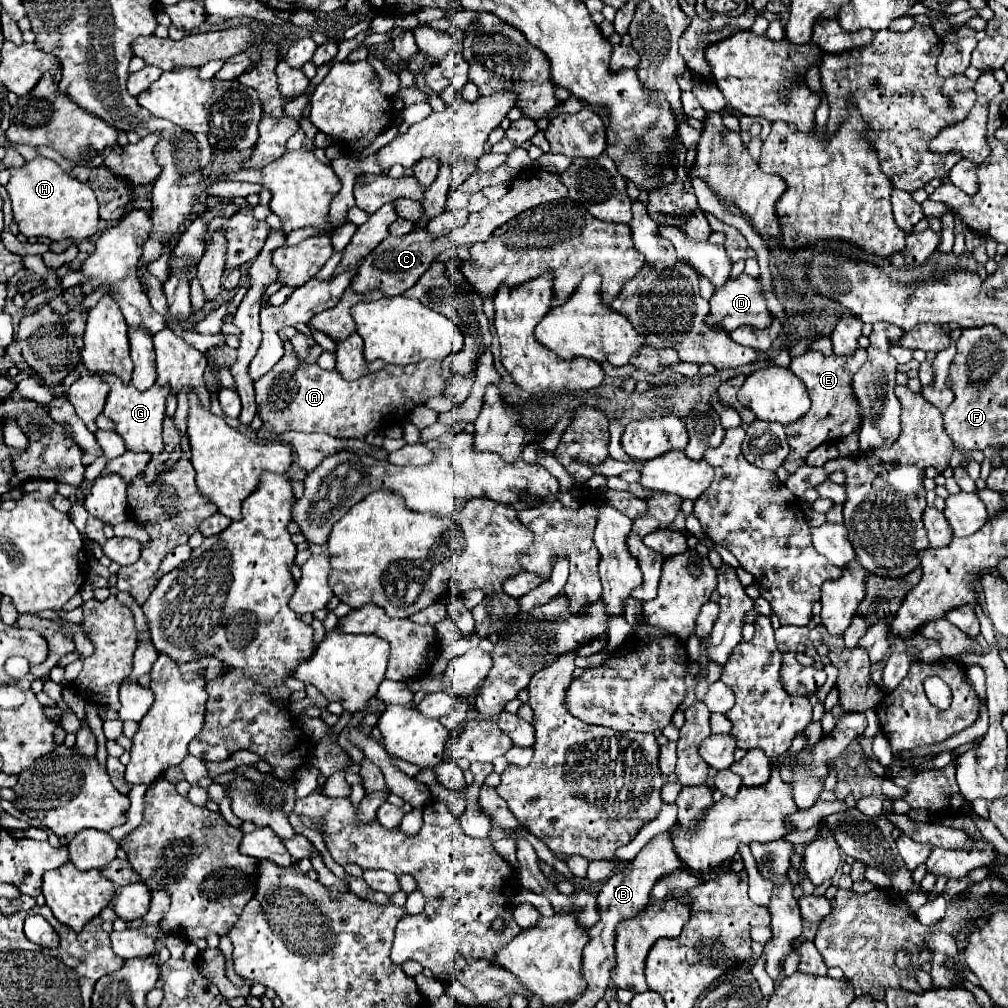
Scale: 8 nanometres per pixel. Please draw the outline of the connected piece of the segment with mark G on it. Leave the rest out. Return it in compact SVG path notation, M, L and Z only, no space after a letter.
M100 374L102 380L110 386L110 392L106 396L106 406L104 406L104 416L114 420L116 424L116 434L120 434L126 442L126 448L132 452L142 452L148 450L152 454L158 454L164 450L164 440L162 440L162 418L166 412L166 388L160 388L154 384L146 392L138 392L134 384L124 384L120 378L112 374Z

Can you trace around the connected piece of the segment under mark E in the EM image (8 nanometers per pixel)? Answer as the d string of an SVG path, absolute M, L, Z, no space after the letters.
M858 348L854 356L824 356L822 352L808 350L790 362L790 370L806 384L812 408L802 420L796 420L794 424L786 426L786 436L790 444L790 454L784 460L784 468L792 474L796 472L798 466L802 466L806 460L806 454L812 452L816 446L826 444L826 442L838 442L852 432L860 430L860 408L858 402L850 390L850 380L854 372L866 362L866 350Z

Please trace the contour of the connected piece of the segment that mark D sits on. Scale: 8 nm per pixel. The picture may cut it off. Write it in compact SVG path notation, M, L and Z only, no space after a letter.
M742 272L738 278L730 278L722 288L716 288L714 296L710 298L710 326L722 326L728 332L740 328L742 324L750 324L752 328L768 328L772 324L774 316L766 306L766 298L762 296L762 282L760 278L752 278L746 272Z

